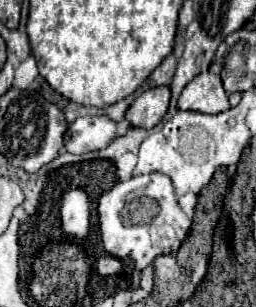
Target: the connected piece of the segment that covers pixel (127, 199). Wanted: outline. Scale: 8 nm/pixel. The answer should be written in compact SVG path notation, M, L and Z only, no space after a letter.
M163 172L133 176L127 182L115 184L99 198L101 240L109 254L117 258L131 258L137 270L145 270L157 256L175 254L185 240L191 220L179 208L173 182Z

